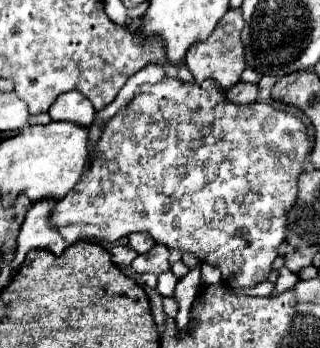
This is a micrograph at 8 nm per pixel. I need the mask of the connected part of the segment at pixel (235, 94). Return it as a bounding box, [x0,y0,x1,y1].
[227,82,257,104]

